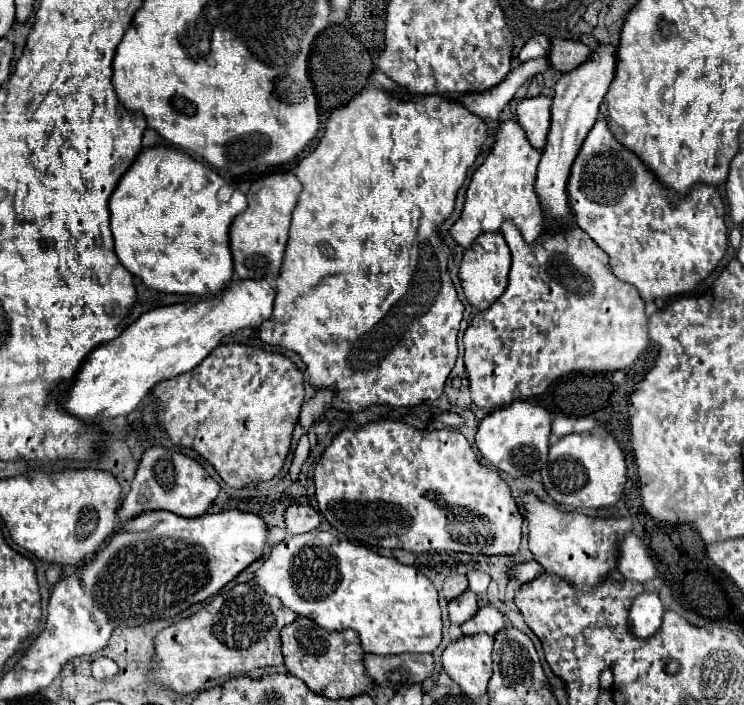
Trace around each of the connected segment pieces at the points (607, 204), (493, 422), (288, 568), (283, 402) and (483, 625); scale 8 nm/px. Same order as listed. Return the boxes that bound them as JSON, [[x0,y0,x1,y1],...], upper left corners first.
[[570,117,728,301],[476,401,550,477],[254,529,442,653],[152,343,304,489],[460,605,504,637]]

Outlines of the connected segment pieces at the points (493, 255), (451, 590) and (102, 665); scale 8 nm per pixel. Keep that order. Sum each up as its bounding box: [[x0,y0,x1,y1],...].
[[460,235,510,309],[444,575,468,601],[92,657,118,681]]

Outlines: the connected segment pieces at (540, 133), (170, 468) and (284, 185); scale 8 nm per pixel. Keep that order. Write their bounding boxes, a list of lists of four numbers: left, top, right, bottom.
[[516,95,550,151],[120,447,218,525],[230,172,302,287]]

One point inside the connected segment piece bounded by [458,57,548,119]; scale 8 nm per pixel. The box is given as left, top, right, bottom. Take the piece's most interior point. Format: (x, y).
(488, 104)

